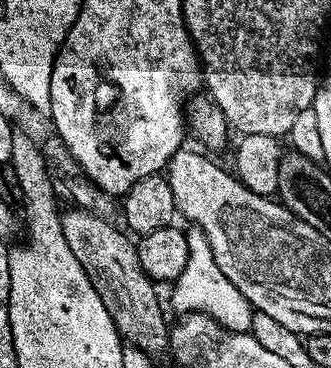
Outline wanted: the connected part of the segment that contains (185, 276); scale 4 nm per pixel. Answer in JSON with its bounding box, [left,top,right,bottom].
[171,231,252,333]

